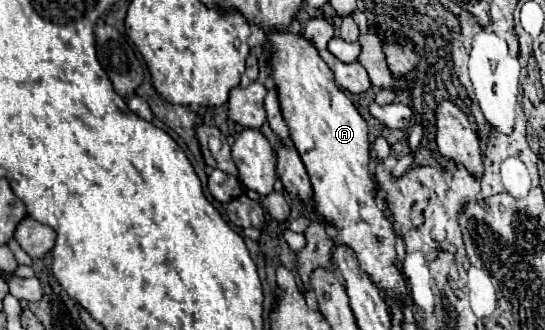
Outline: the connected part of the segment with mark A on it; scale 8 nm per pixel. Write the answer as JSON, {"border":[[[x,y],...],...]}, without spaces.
{"border":[[[274,28],[264,30],[264,34],[264,46],[270,56],[270,78],[278,92],[280,110],[314,188],[312,204],[326,222],[336,226],[336,244],[350,246],[372,282],[384,288],[392,302],[398,302],[406,294],[406,282],[402,268],[396,264],[392,222],[386,218],[386,210],[376,204],[376,182],[368,176],[370,142],[366,122],[348,96],[334,84],[332,70],[320,58],[310,38]]]}

